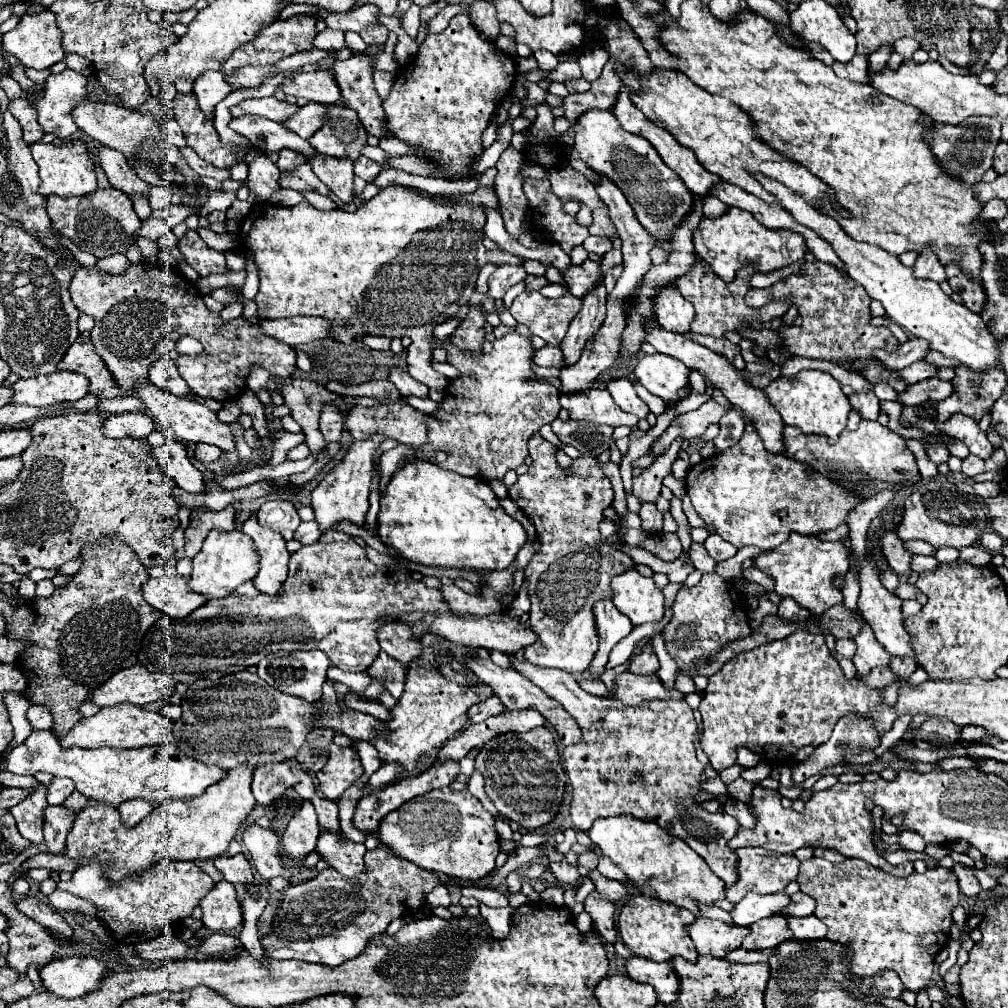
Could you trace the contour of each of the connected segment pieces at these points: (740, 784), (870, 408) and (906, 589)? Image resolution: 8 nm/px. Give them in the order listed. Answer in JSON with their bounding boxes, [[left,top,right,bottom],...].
[[727,777,754,803],[850,392,880,420],[894,582,928,606]]

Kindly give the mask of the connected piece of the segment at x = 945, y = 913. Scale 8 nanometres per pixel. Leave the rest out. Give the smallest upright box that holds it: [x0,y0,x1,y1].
[796,858,960,992]

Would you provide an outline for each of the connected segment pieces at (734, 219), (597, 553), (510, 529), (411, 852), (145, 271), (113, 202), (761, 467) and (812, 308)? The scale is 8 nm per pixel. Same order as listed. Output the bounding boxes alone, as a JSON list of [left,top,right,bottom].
[[696,208,806,282],[508,432,634,672],[378,460,526,572],[378,788,500,882],[70,264,296,402],[46,188,140,258],[686,432,860,550],[746,262,908,394]]

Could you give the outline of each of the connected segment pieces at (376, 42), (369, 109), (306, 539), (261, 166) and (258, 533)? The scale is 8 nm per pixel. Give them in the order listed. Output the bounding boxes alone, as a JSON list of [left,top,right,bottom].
[[360,24,388,46],[330,54,390,138],[294,520,320,546],[248,154,280,200],[240,516,290,596]]

